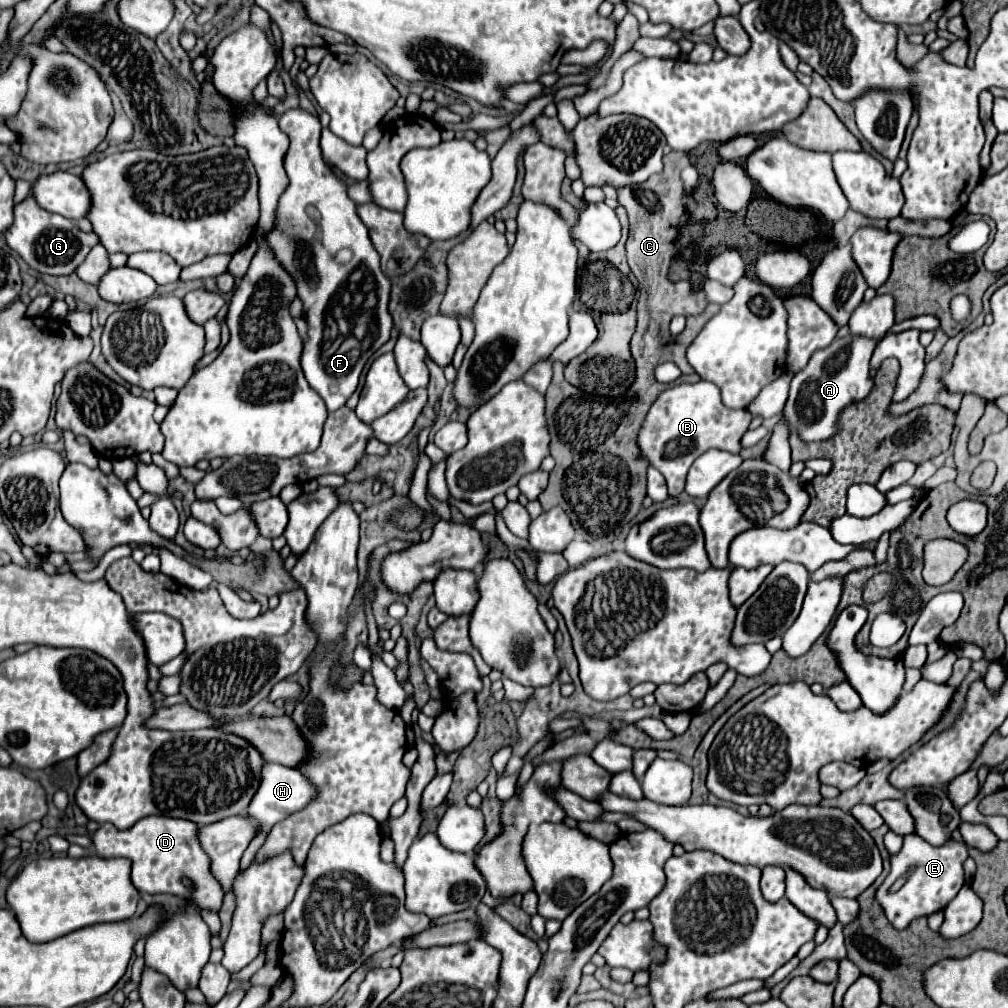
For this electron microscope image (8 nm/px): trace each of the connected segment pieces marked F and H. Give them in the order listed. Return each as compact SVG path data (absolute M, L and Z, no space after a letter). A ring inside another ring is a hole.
M295 107L281 115L279 121L283 133L289 135L291 145L285 153L283 167L287 171L289 185L285 187L279 203L277 203L277 221L275 231L269 231L267 247L273 251L277 263L285 265L285 271L295 281L297 297L303 301L303 317L309 325L307 339L303 343L301 355L301 369L309 385L321 395L327 405L327 411L337 411L345 405L345 401L355 393L359 385L359 375L367 363L367 359L391 337L393 319L387 311L391 283L379 267L379 255L371 245L365 225L355 213L355 203L347 197L347 185L339 179L331 167L323 161L319 137L321 137L321 123L319 117ZM339 251L349 251L347 261L339 261Z
M265 763L265 767L261 767L261 787L257 789L257 795L253 795L247 813L263 825L261 835L265 835L275 823L305 807L311 799L315 799L315 795L315 787L299 771L293 771L291 767L281 767L277 763Z

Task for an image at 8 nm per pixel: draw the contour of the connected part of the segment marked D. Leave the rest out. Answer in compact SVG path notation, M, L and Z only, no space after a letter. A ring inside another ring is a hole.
M161 815L139 819L133 827L125 831L105 823L95 831L93 845L99 857L125 857L131 861L131 883L137 887L139 893L189 895L187 887L181 883L181 877L189 877L195 883L195 891L191 897L199 903L199 907L213 911L221 909L223 891L209 871L209 857L197 841L195 823Z

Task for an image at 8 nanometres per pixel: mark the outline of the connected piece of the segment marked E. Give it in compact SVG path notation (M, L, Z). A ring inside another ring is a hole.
M915 833L905 835L903 839L905 841L901 851L891 857L891 873L875 891L877 903L881 905L885 917L895 929L905 929L915 917L927 917L935 911L941 911L963 887L963 861L969 857L969 845L963 841L947 839L941 847L933 847ZM907 873L909 877L905 879L903 887L895 893L889 893L889 887Z

